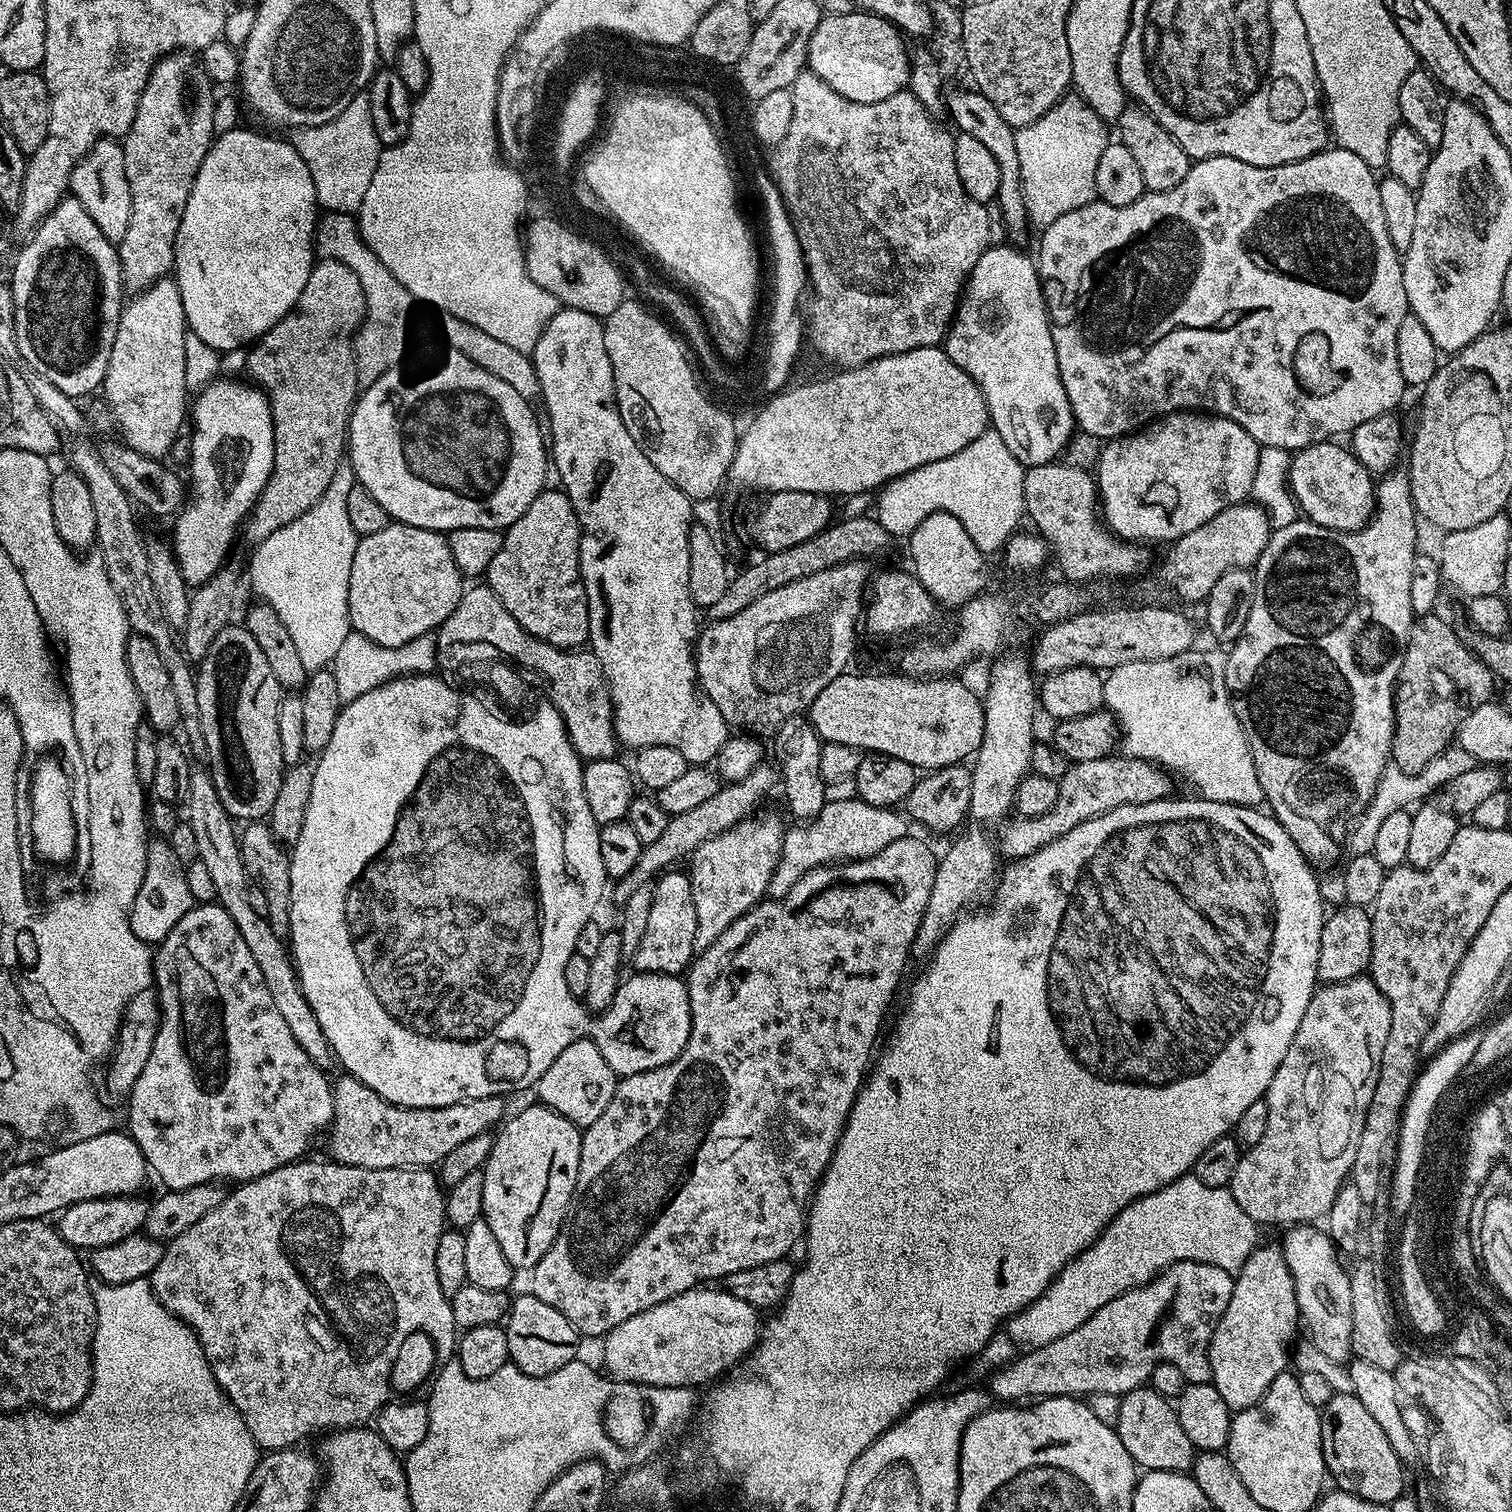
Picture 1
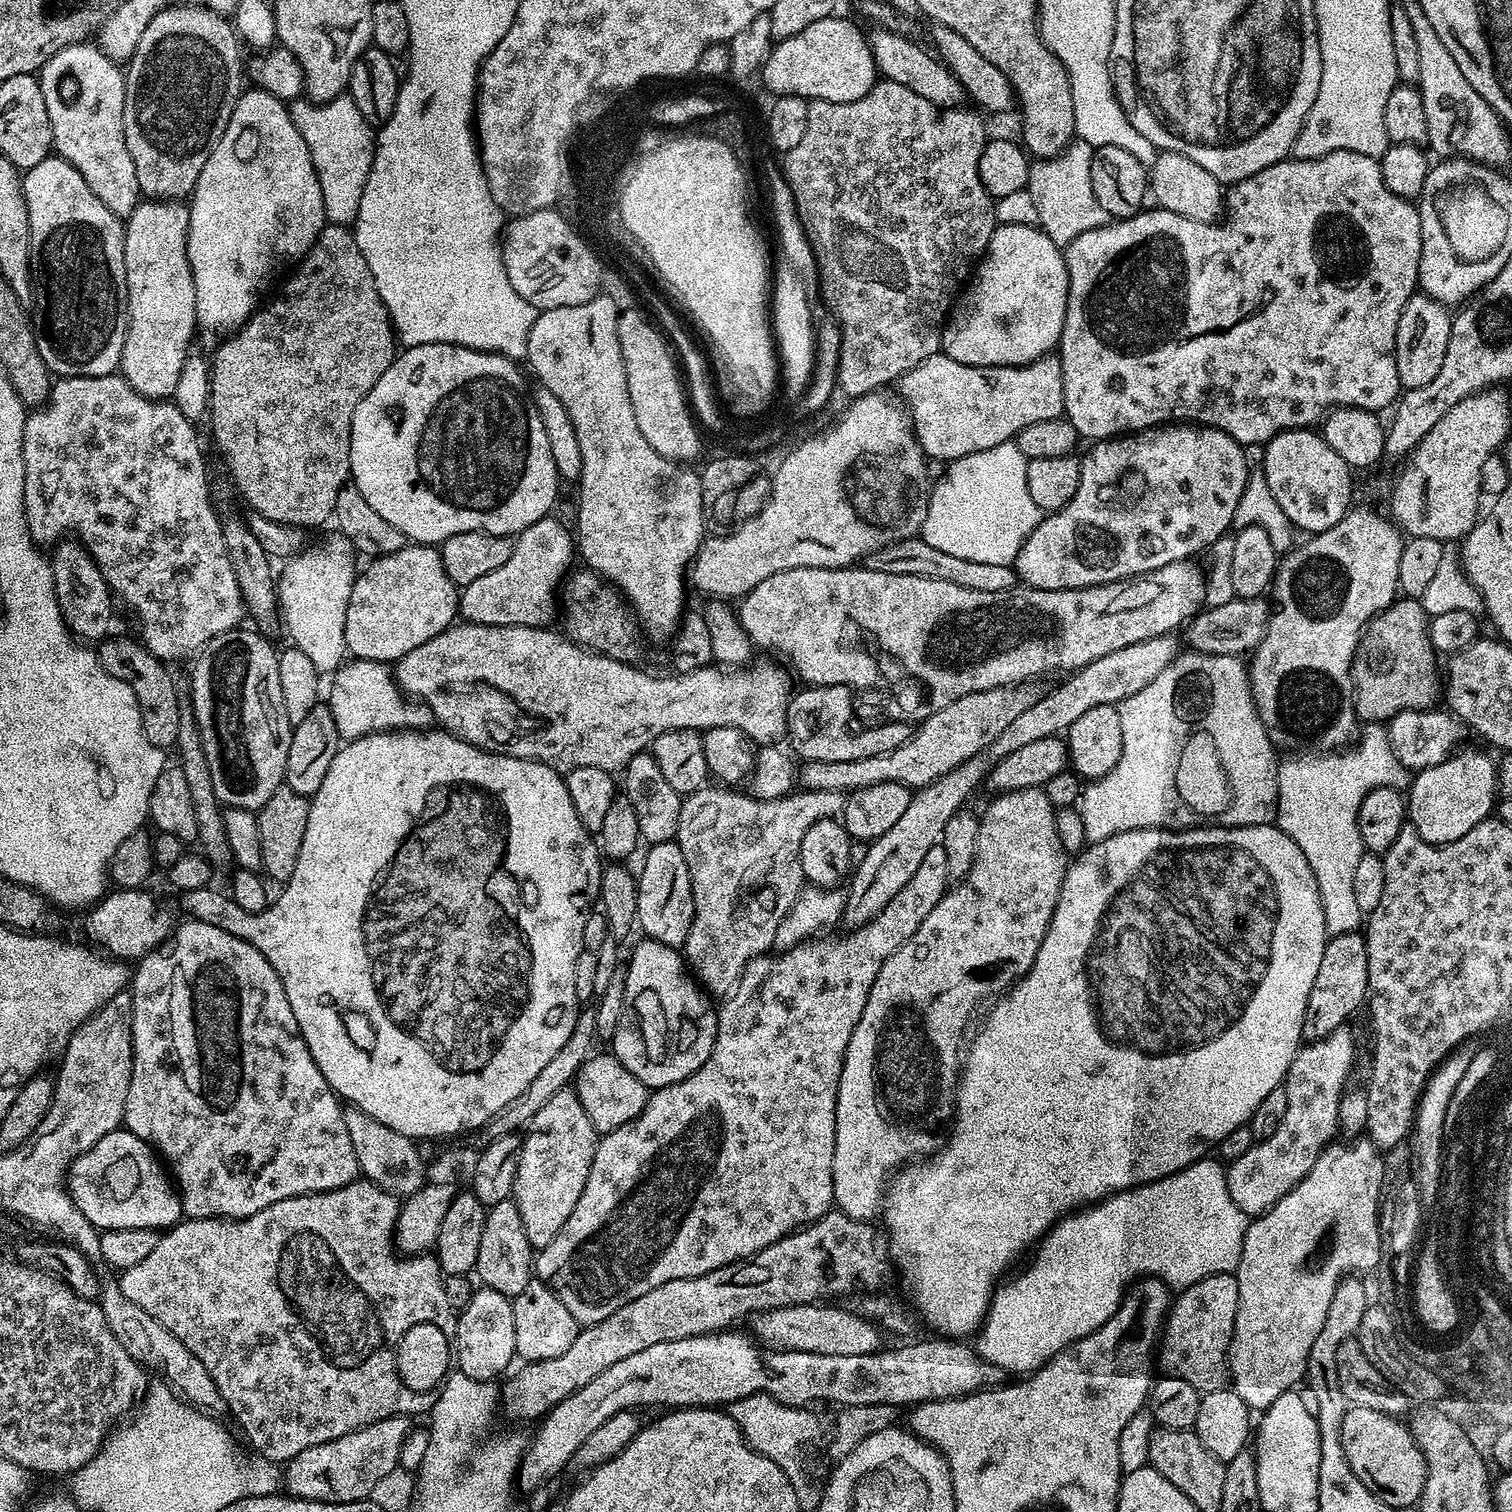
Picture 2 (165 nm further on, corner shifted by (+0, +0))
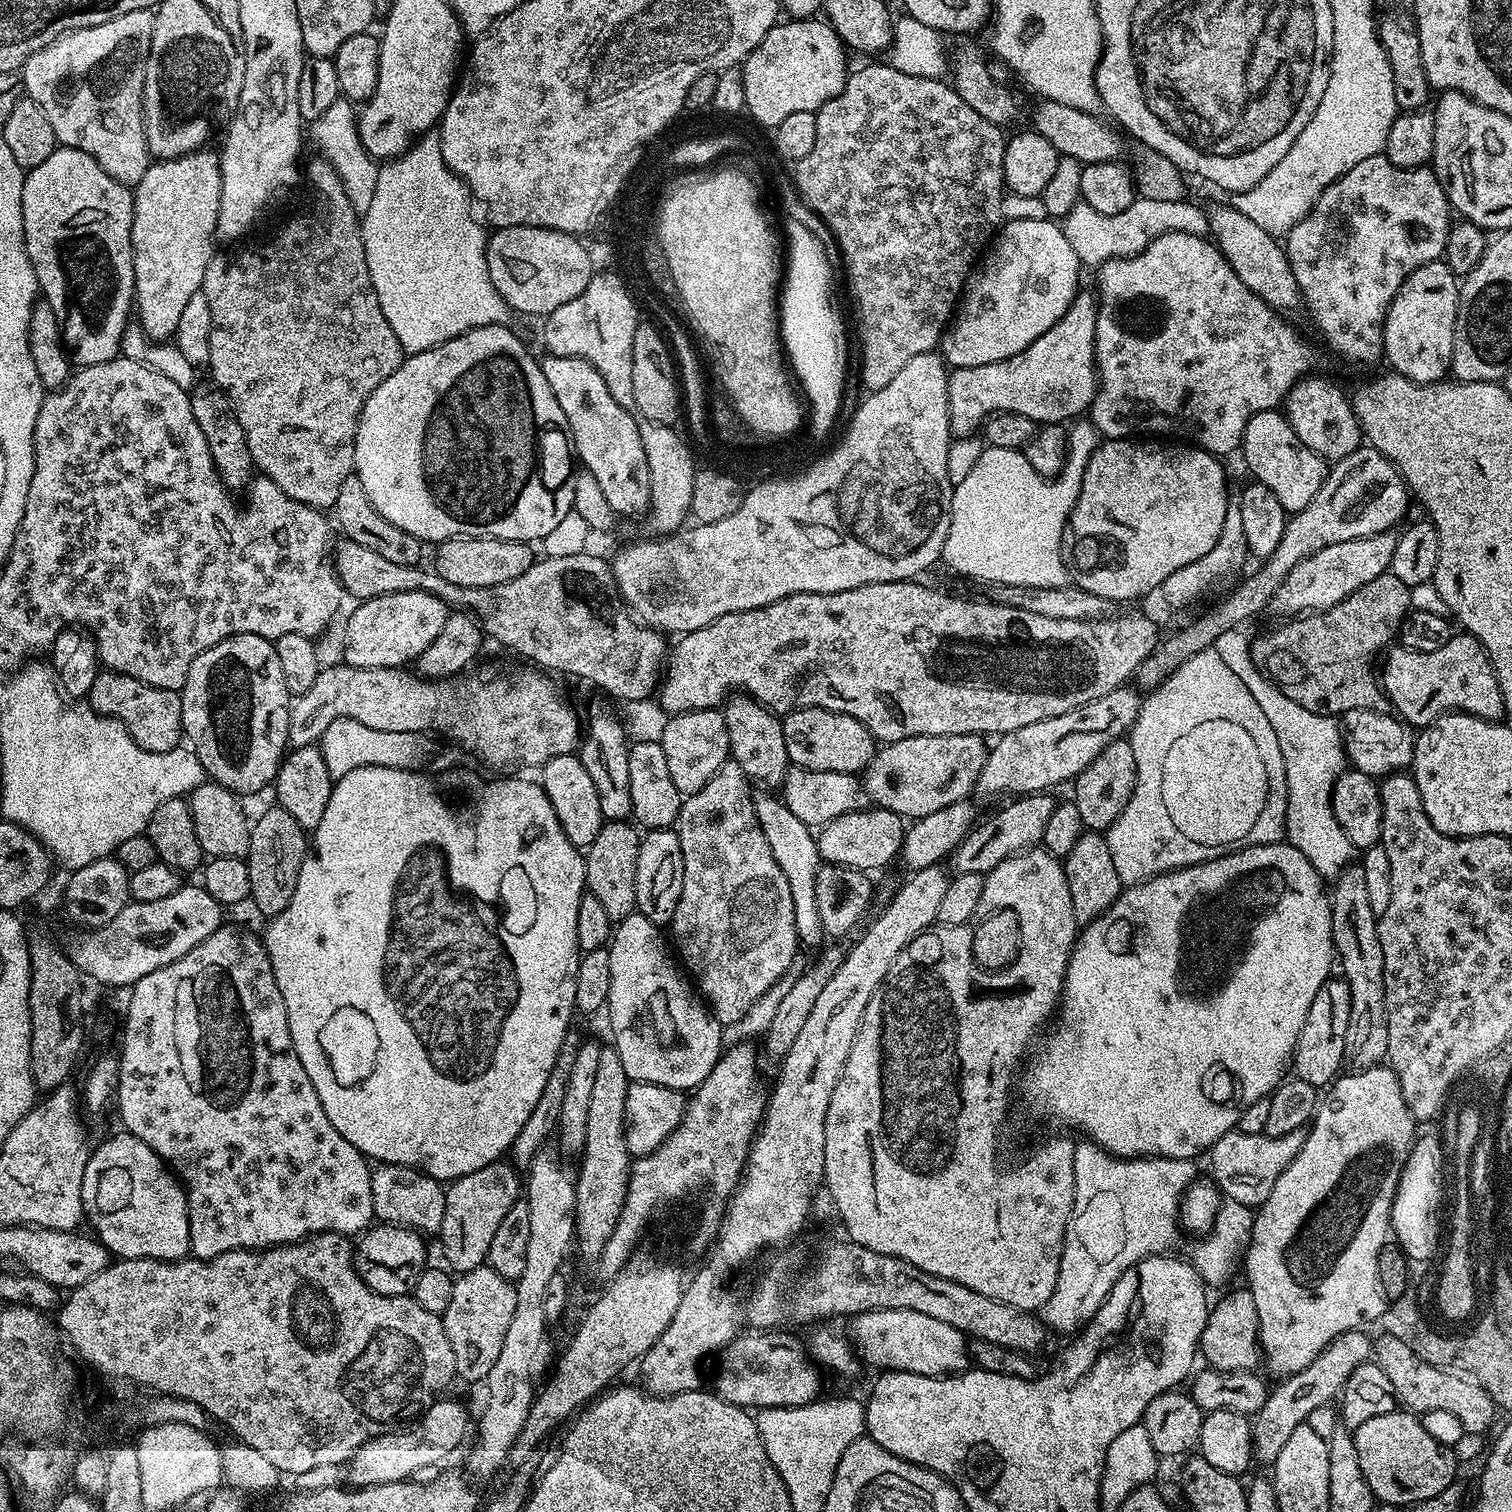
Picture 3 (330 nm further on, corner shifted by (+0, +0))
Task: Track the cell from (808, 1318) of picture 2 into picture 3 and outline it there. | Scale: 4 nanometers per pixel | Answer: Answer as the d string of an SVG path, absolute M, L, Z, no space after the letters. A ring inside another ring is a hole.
M874 1310L851 1317L852 1324L846 1329L850 1343L864 1360L876 1370L890 1372L909 1372L923 1376L950 1376L959 1374L969 1367L969 1341L964 1333L938 1322L938 1318L929 1318L918 1314L918 1310Z

